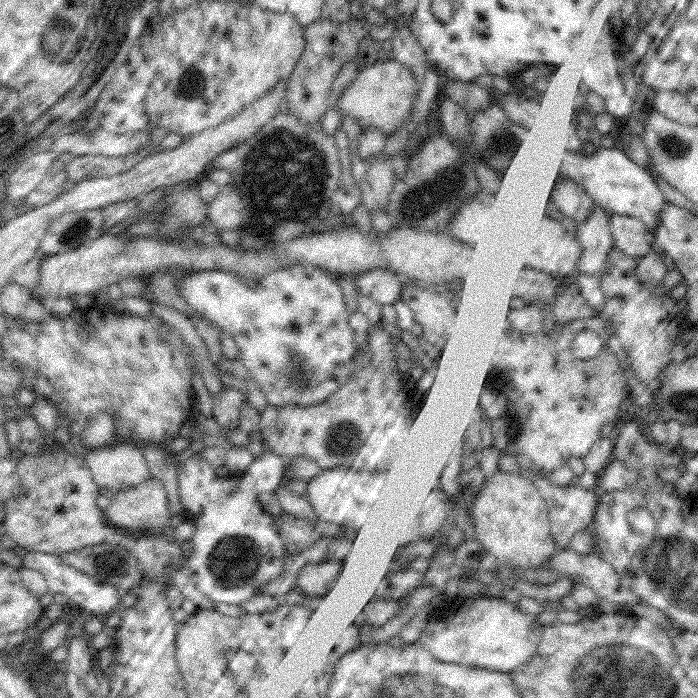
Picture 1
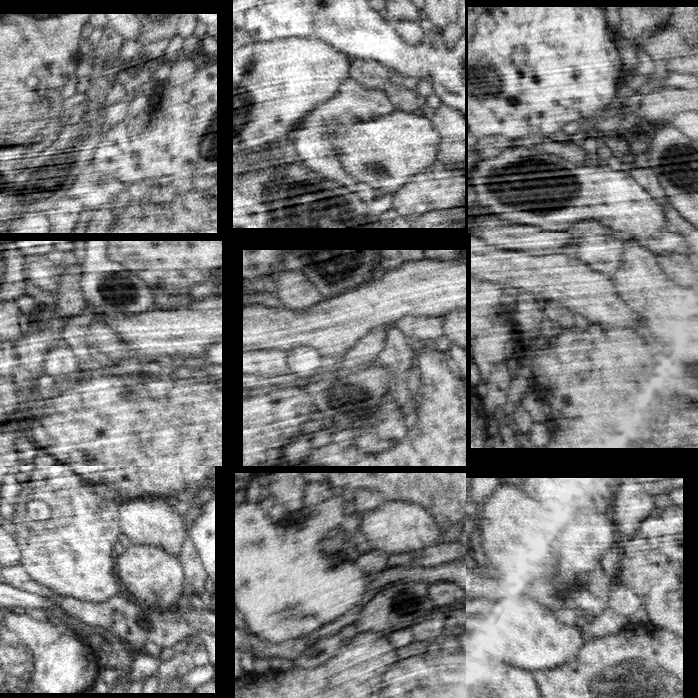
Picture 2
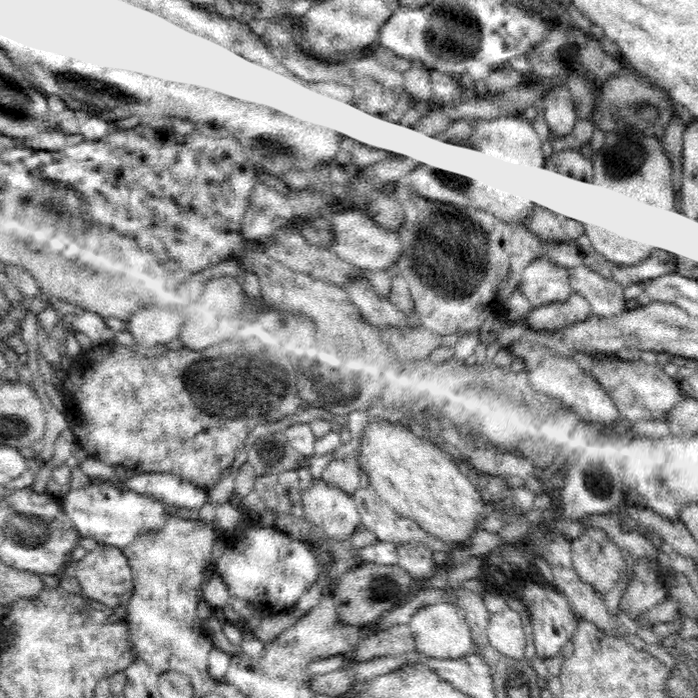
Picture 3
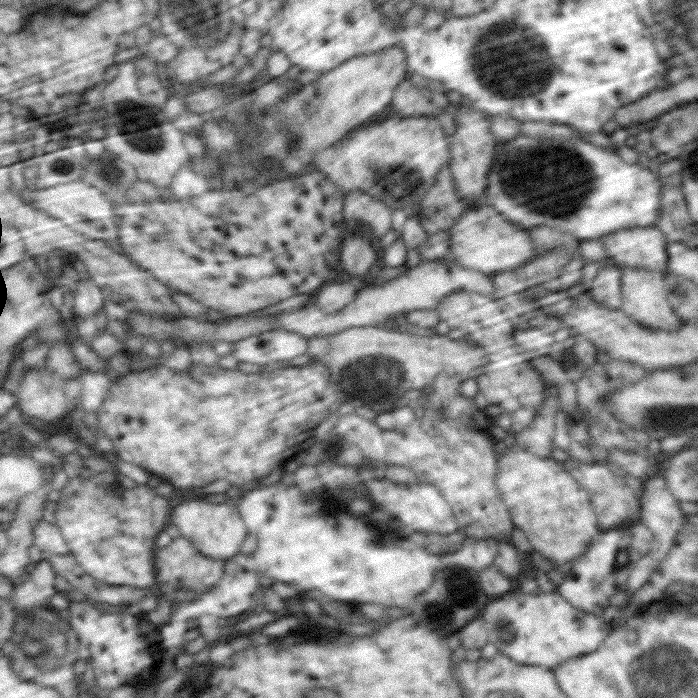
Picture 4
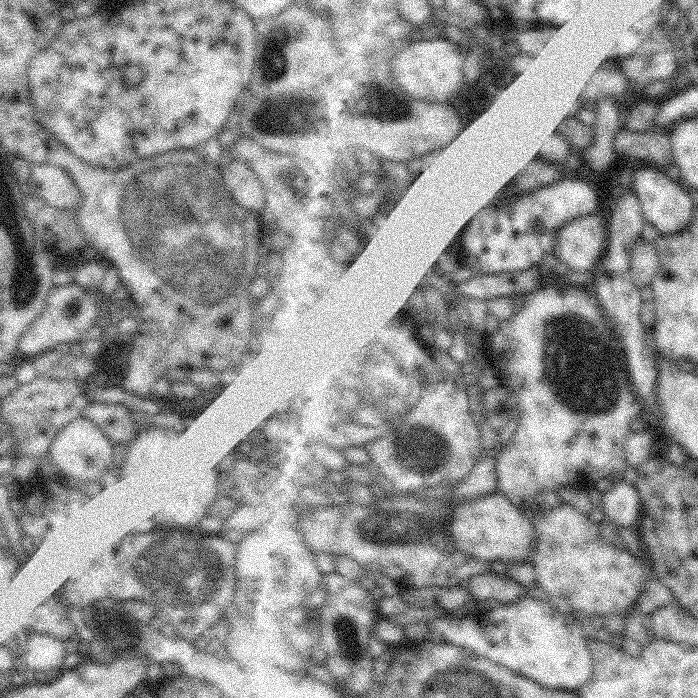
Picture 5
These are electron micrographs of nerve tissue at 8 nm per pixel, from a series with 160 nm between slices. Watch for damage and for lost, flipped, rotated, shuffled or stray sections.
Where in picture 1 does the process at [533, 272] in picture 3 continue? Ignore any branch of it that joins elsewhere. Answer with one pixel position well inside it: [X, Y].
[639, 317]

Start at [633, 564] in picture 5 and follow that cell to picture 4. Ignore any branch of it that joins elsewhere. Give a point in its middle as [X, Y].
[557, 515]

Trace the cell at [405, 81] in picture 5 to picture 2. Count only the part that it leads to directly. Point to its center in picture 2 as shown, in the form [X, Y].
[385, 152]

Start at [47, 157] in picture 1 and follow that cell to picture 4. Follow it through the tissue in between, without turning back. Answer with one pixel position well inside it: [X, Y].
[79, 205]

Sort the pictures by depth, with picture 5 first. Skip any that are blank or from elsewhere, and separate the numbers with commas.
5, 1, 2, 4, 3

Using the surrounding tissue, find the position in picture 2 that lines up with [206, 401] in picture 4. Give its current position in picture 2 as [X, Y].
[145, 415]

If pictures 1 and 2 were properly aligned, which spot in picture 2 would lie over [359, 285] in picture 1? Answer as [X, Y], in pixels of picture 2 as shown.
[424, 322]

